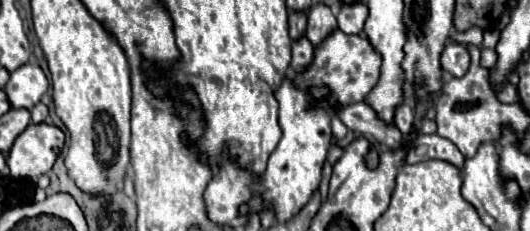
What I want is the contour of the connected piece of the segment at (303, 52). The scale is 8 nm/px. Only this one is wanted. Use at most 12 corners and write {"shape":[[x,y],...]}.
{"shape":[[307,36],[293,40],[291,70],[311,64],[313,44]]}

